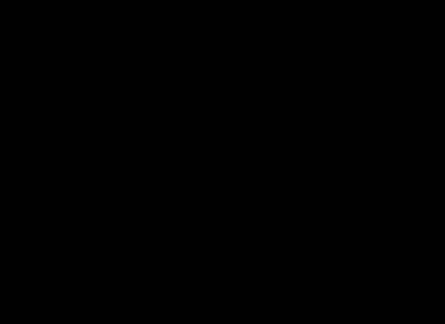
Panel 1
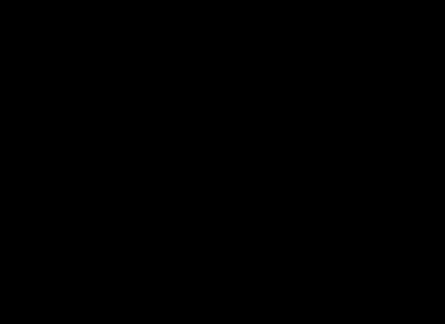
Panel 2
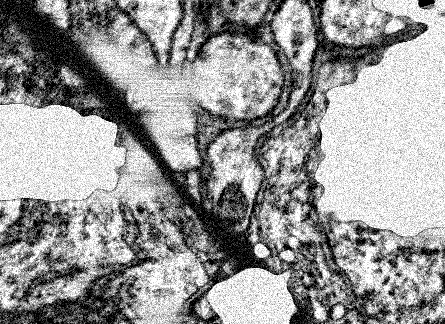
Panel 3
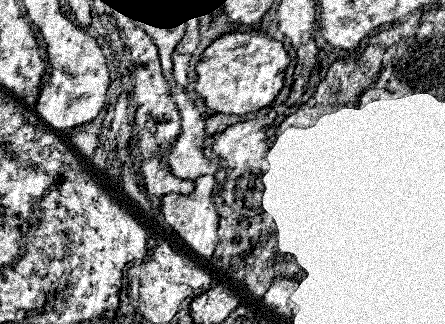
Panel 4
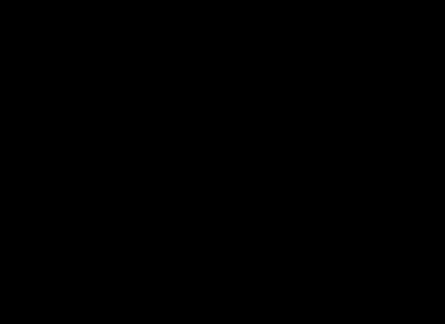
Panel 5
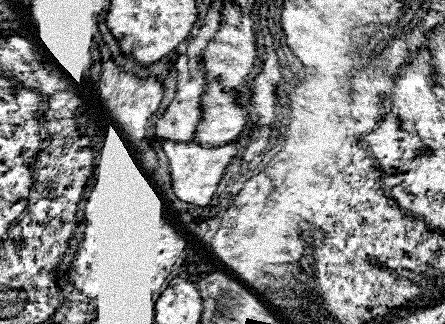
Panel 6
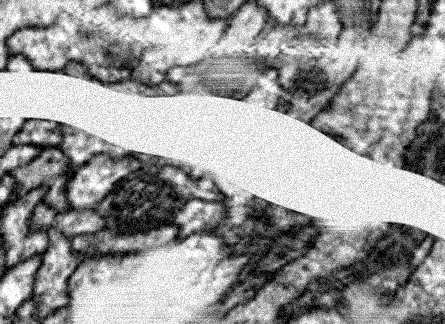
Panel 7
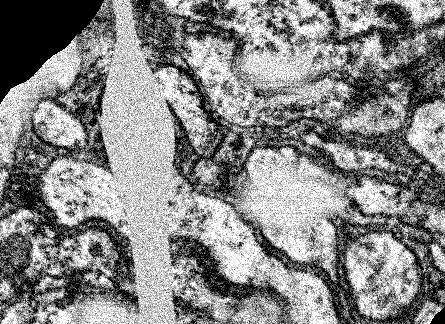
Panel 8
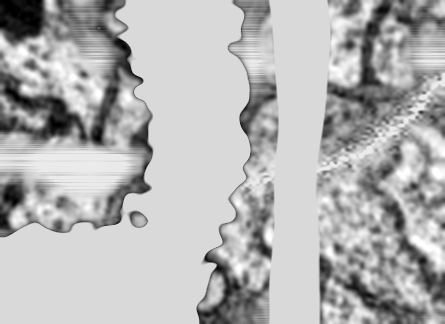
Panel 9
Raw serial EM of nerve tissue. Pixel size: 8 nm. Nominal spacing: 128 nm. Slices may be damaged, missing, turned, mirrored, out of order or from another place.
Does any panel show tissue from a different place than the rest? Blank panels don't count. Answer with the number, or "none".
7

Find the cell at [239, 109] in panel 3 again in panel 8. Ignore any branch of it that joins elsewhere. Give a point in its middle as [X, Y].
[375, 266]

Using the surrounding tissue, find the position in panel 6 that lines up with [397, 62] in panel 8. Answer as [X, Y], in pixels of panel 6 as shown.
[354, 82]

